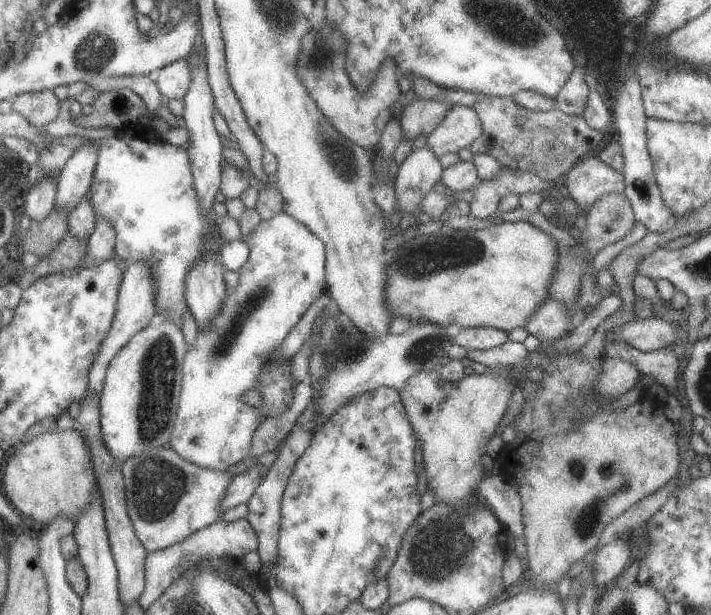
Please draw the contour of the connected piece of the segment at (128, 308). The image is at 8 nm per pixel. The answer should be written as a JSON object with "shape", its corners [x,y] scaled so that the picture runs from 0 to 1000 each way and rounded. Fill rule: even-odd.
{"shape":[[[187,424],[177,429],[179,439],[172,442],[167,460],[162,507],[153,537],[142,551],[139,569],[131,584],[125,602],[122,603],[122,639],[138,642],[143,633],[146,608],[153,587],[162,574],[184,550],[191,540],[195,540],[203,530],[207,530],[212,520],[219,515],[215,480],[217,465],[211,449],[211,434],[204,424]]]}

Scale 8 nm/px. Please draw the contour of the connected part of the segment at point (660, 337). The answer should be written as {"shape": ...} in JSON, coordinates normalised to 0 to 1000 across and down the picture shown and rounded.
{"shape":[[[921,514],[890,519],[871,530],[866,537],[866,550],[906,574],[932,564],[945,566],[951,553],[949,540],[963,540],[958,532],[949,538],[944,525]]]}

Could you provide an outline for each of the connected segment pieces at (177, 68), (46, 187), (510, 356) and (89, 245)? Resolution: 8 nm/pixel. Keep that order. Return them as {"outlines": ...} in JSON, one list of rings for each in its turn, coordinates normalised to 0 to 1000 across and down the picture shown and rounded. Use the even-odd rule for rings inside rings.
{"outlines":[[[[253,94],[228,107],[214,128],[229,161],[256,161],[266,145],[270,114],[262,94]]],[[[63,288],[60,294],[52,294],[24,330],[24,345],[44,359],[59,359],[76,338],[77,311],[77,291]]],[[[712,553],[702,563],[688,569],[658,569],[655,580],[664,589],[674,589],[684,597],[705,593],[712,597],[729,597],[738,589],[743,572],[734,556]]],[[[134,353],[131,377],[121,390],[121,402],[110,436],[132,434],[156,420],[160,398],[160,374],[150,359],[142,359]]]]}

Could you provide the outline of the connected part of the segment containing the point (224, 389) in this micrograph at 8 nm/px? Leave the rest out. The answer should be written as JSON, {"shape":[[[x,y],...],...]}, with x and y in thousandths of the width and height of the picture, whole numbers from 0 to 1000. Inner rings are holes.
{"shape":[[[395,343],[380,356],[366,358],[357,376],[350,379],[346,385],[339,385],[339,390],[349,400],[349,415],[345,426],[333,439],[336,444],[333,465],[331,465],[325,475],[318,473],[318,480],[314,485],[314,494],[311,494],[309,502],[300,515],[300,520],[295,520],[288,533],[277,535],[278,538],[274,545],[274,553],[267,561],[262,563],[262,571],[253,592],[255,624],[243,681],[245,688],[235,722],[235,725],[257,748],[262,748],[280,761],[297,763],[301,766],[316,766],[322,758],[332,754],[336,748],[345,746],[349,741],[354,701],[357,701],[364,689],[363,667],[359,662],[339,654],[339,642],[345,634],[357,631],[360,608],[363,607],[366,595],[373,589],[374,579],[381,571],[390,569],[404,540],[406,540],[421,517],[426,514],[426,509],[435,501],[435,496],[457,475],[459,465],[456,460],[456,400],[447,387],[443,387],[443,384],[429,371],[429,367],[422,361],[416,361],[416,358],[409,354],[404,346]]]}

